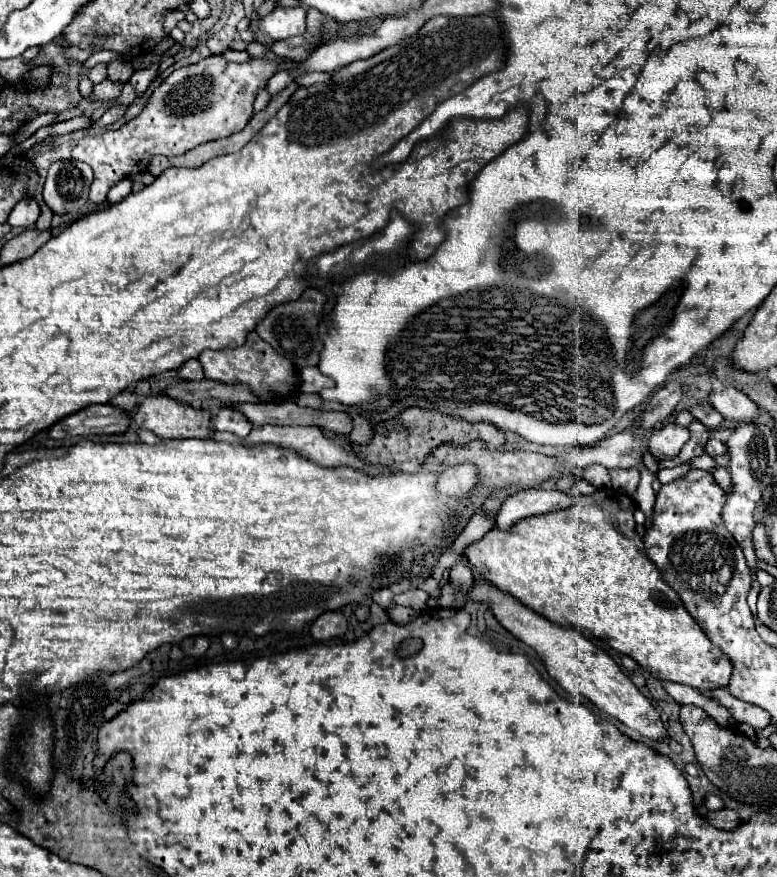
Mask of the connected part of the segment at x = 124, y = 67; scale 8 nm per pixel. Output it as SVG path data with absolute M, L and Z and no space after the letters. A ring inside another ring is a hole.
M111 61L109 63L109 79L113 79L113 81L129 81L129 77L133 75L133 67L131 65L127 65L127 63L123 63L123 61Z

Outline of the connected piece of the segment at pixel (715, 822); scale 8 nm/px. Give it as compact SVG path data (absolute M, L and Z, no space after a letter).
M719 809L719 811L709 811L707 815L705 815L705 819L713 825L713 827L717 827L717 829L733 829L733 827L737 827L739 825L739 815L733 811L733 809Z

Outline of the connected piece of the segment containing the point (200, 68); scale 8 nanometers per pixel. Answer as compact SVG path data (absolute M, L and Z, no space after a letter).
M211 55L195 65L173 71L151 95L147 107L121 129L107 129L101 135L83 137L71 151L75 161L89 163L95 179L89 191L89 201L103 203L109 189L121 179L145 173L153 155L183 155L185 151L221 137L241 131L251 115L253 101L267 79L277 71L277 61L253 59L249 63L231 63L221 55Z

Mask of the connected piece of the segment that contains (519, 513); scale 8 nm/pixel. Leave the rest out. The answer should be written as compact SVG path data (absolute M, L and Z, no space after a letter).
M519 489L517 493L509 495L503 501L495 523L499 529L509 529L513 523L517 523L525 517L565 509L565 507L571 507L573 503L575 503L575 497L571 493L563 493L557 489L551 489L551 491Z

